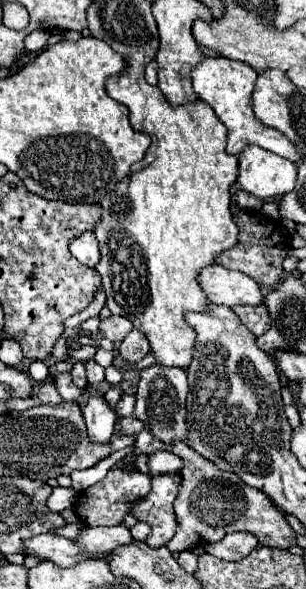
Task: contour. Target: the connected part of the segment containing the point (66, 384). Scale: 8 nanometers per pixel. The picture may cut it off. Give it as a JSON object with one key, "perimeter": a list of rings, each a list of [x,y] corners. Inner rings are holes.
{"perimeter":[[[59,373],[59,375],[55,375],[55,383],[57,383],[57,391],[59,391],[59,395],[63,397],[63,401],[79,403],[79,405],[81,405],[83,395],[81,395],[81,389],[73,385],[71,373]]]}

